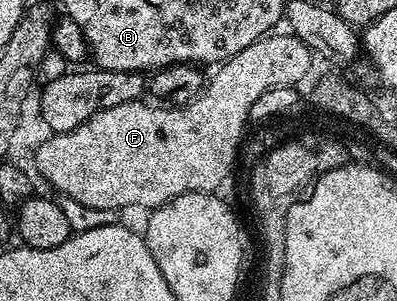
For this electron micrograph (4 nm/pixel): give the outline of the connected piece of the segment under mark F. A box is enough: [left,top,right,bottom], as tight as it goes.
[36,31,314,211]

